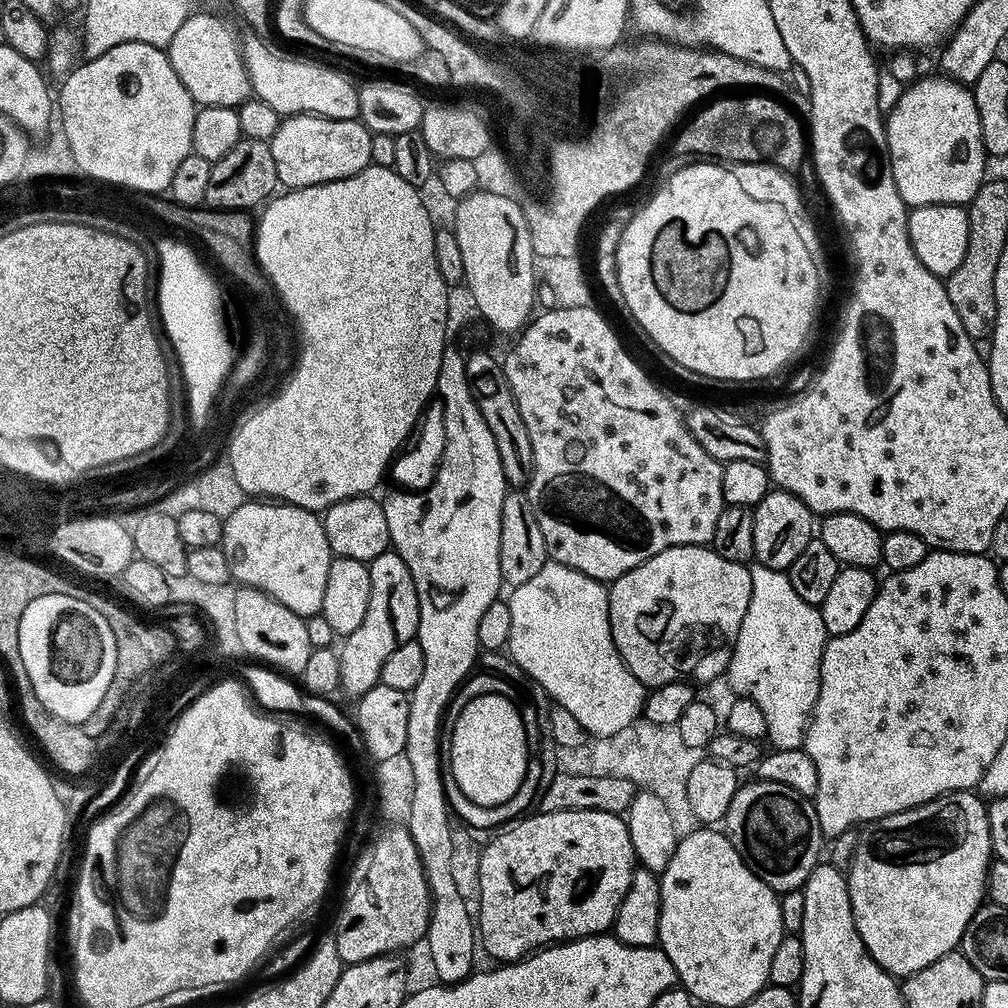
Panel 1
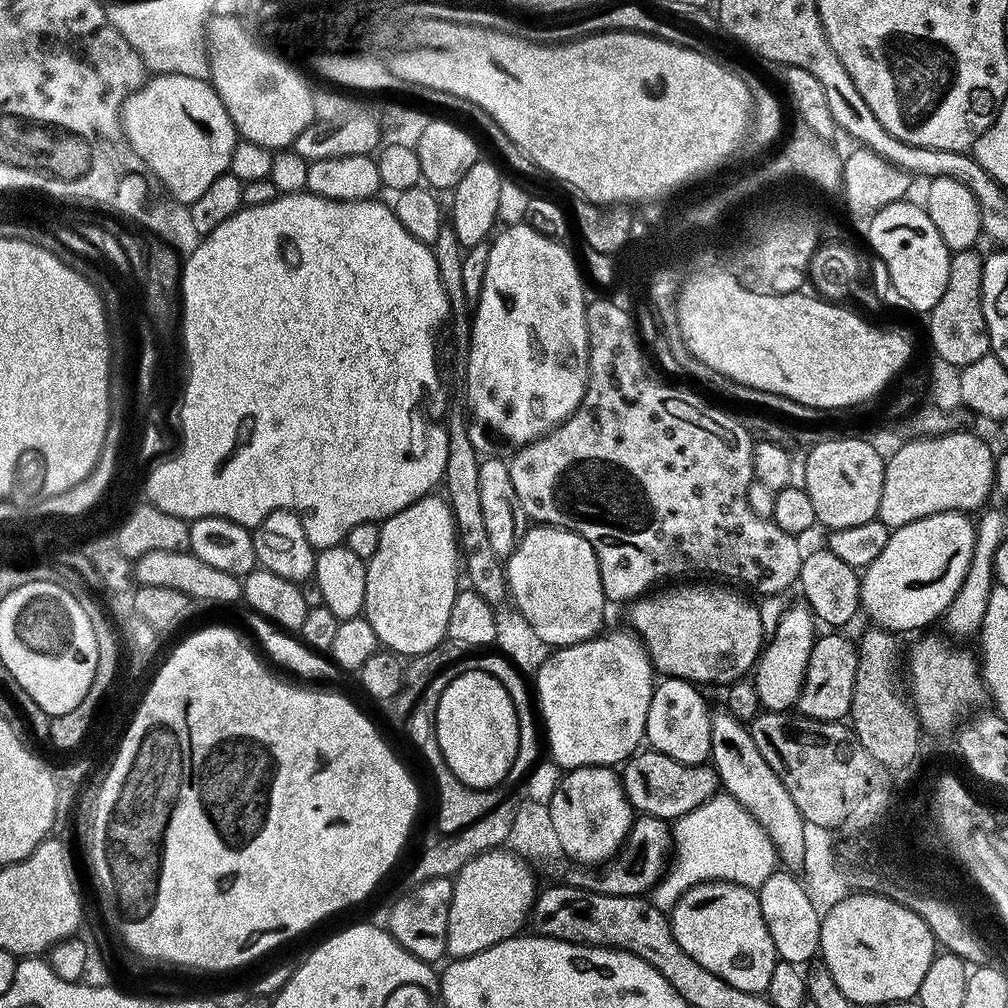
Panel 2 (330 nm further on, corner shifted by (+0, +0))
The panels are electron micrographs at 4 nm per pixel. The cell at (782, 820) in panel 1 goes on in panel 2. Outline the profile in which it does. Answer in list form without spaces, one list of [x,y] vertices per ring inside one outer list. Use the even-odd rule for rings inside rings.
[[[776,870],[759,886],[760,909],[762,918],[766,918],[766,930],[770,930],[770,938],[775,944],[777,957],[802,966],[810,958],[815,959],[819,953],[822,915],[814,910],[803,883],[799,879],[796,881],[791,871],[783,871]]]

